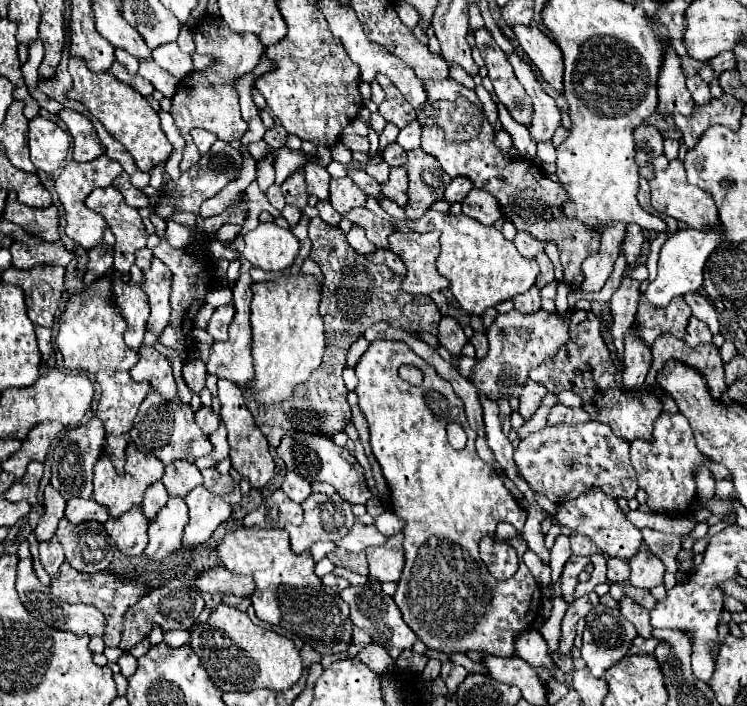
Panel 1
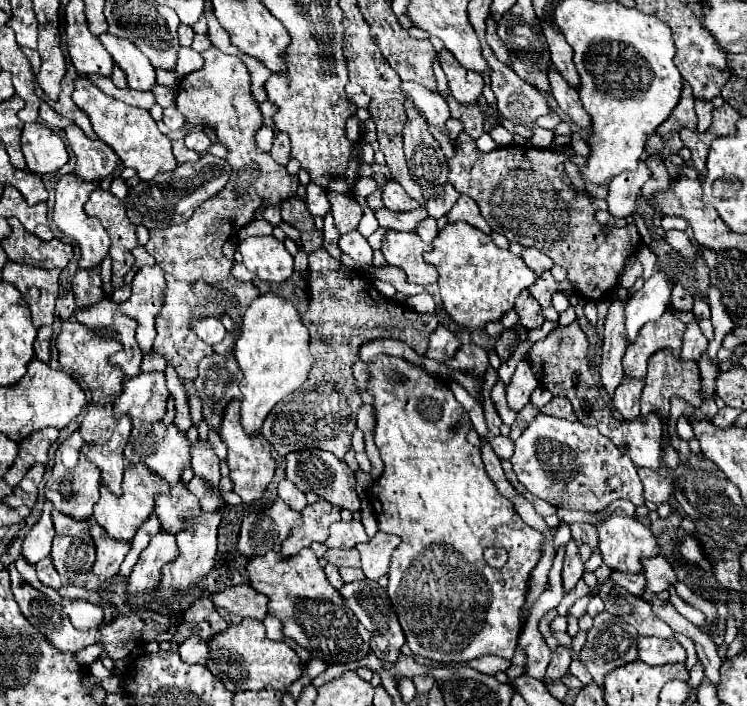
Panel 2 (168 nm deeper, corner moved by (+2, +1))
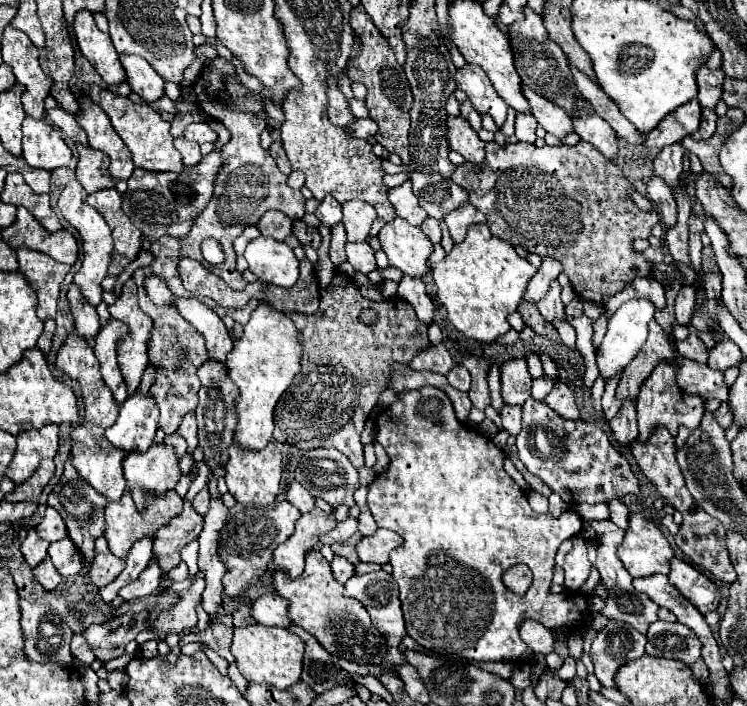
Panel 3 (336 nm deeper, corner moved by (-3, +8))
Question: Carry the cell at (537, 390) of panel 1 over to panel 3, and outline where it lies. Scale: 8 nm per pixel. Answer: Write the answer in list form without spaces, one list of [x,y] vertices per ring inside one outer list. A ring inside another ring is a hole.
[[[512,358],[500,366],[502,370],[502,396],[504,402],[514,406],[522,406],[526,398],[530,398],[532,376],[528,372],[526,358]]]

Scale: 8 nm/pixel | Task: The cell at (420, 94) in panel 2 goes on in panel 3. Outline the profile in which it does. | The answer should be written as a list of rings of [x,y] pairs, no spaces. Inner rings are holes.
[[[446,116],[448,126],[448,142],[450,148],[460,152],[468,162],[482,164],[484,162],[484,142],[470,128],[470,124],[460,116]]]

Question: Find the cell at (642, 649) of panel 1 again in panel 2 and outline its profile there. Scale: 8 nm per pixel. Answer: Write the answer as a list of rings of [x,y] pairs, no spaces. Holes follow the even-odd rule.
[[[639,637],[639,659],[647,665],[683,663],[685,661],[685,649],[675,639]]]

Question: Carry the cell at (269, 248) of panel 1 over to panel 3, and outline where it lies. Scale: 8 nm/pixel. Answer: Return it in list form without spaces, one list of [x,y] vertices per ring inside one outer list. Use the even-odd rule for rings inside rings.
[[[258,236],[248,244],[244,258],[250,270],[264,282],[290,288],[298,280],[298,258],[284,242]]]

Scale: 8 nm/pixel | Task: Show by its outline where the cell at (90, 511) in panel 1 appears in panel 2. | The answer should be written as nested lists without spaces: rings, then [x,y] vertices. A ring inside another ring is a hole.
[[[55,509],[51,513],[51,517],[53,517],[53,527],[55,527],[57,535],[77,535],[77,533],[83,533],[83,531],[89,529],[85,525],[85,521],[73,521],[71,517],[65,517],[63,513],[57,513]]]

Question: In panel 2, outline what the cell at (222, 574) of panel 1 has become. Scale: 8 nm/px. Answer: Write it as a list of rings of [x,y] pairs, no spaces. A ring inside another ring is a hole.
[[[235,585],[221,593],[211,595],[211,601],[231,615],[239,615],[241,619],[255,619],[263,621],[267,617],[267,603],[269,599],[261,593],[257,593],[249,585]]]

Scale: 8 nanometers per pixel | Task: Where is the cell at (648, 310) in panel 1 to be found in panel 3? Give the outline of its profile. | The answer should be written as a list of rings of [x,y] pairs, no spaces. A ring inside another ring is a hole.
[[[656,320],[650,322],[650,332],[648,332],[648,340],[644,342],[642,350],[636,354],[636,358],[630,362],[630,366],[626,366],[618,388],[616,388],[616,396],[618,400],[626,400],[626,398],[636,398],[638,396],[638,388],[640,384],[650,376],[650,372],[654,370],[654,366],[662,360],[674,362],[674,352],[676,352],[676,340],[672,334],[666,334],[662,330],[662,326],[658,326]]]

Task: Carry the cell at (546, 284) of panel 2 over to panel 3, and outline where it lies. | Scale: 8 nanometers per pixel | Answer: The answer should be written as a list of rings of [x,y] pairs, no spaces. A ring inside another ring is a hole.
[[[558,280],[550,282],[550,290],[546,292],[546,298],[542,298],[542,302],[538,302],[538,310],[548,322],[552,322],[554,318],[564,318],[564,304],[560,300]]]

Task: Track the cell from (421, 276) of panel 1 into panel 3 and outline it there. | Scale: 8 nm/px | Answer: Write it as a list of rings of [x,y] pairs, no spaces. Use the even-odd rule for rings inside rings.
[[[402,218],[388,222],[380,234],[382,250],[388,254],[390,266],[400,268],[410,278],[422,278],[430,272],[428,258],[434,252],[430,238],[418,228],[410,226]]]

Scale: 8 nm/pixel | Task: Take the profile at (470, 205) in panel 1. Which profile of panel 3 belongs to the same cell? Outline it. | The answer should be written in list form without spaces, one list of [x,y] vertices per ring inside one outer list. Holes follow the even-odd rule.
[[[466,202],[464,206],[460,206],[458,210],[452,210],[450,214],[446,214],[444,222],[450,228],[452,240],[460,242],[466,236],[466,230],[470,224],[482,224],[486,222],[486,216],[480,214],[480,210],[476,210],[474,206],[470,206],[470,202]]]

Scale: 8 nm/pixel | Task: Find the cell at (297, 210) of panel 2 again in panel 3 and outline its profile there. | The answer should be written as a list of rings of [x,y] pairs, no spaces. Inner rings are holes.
[[[294,220],[292,234],[300,240],[300,244],[308,244],[308,246],[314,246],[314,248],[320,246],[320,232],[318,232],[318,228],[310,228],[304,220]]]

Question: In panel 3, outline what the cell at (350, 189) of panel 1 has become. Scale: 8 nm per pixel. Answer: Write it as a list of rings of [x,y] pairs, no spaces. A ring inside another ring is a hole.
[[[354,200],[354,202],[344,202],[342,204],[342,214],[344,214],[344,228],[348,234],[348,242],[360,242],[368,238],[372,222],[378,218],[374,206]]]

